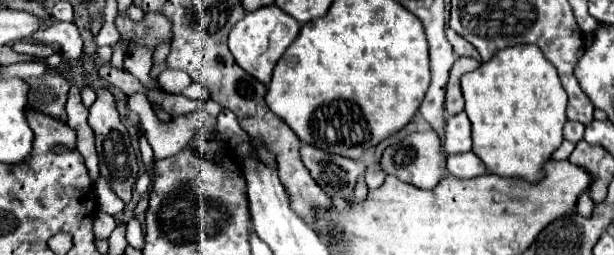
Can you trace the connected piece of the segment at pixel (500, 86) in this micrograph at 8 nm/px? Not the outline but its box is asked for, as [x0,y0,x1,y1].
[460,45,568,181]

